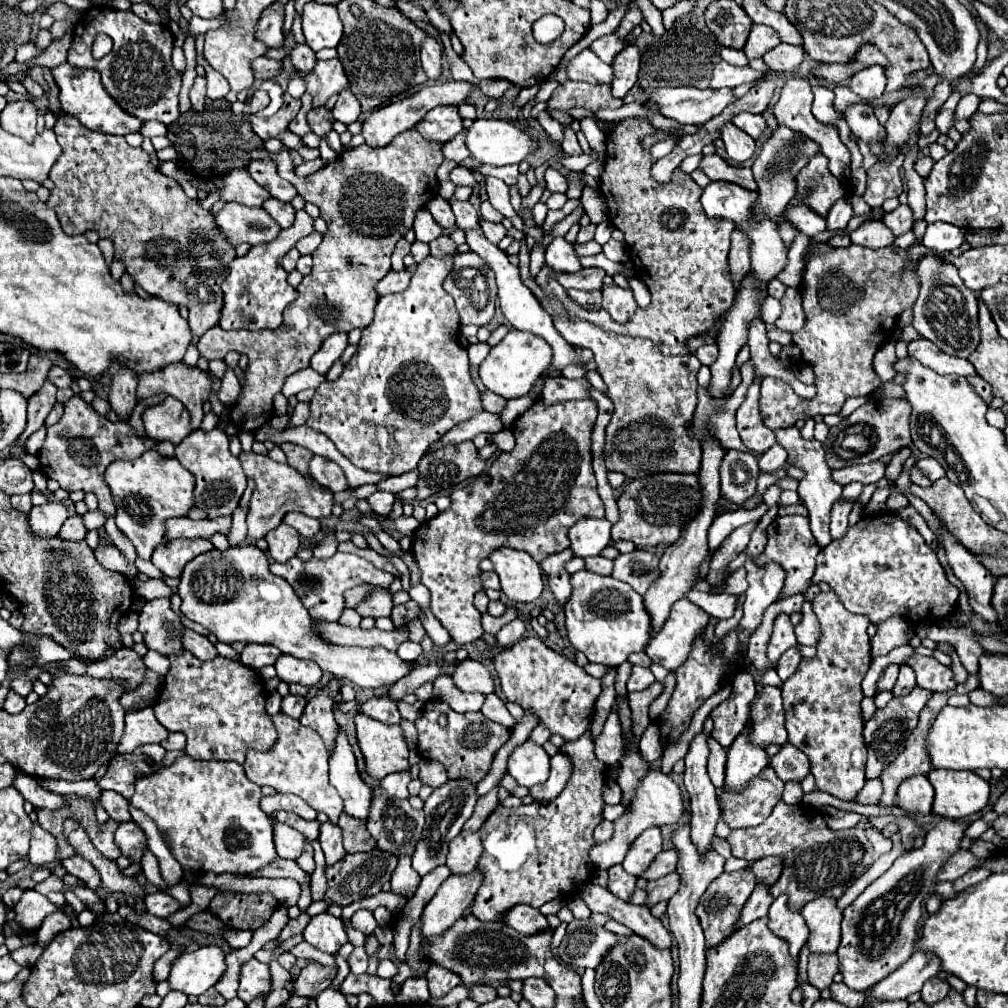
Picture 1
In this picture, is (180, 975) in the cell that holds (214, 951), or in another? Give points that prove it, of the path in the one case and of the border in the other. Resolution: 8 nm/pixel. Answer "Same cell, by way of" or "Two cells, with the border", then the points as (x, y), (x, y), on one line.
Same cell, by way of (193, 966)

